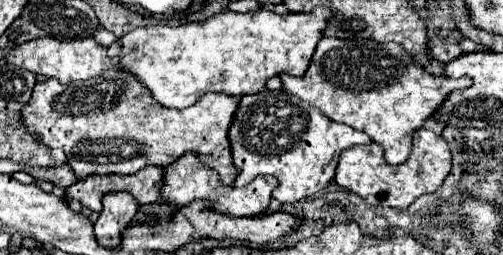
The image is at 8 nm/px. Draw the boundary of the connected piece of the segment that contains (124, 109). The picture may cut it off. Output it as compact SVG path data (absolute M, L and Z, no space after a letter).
M112 67L106 69L106 73L100 73L94 79L80 81L80 83L70 83L64 85L58 79L48 79L44 83L38 83L34 87L30 103L22 111L22 123L26 129L40 137L40 141L46 147L60 147L64 149L68 157L68 165L74 169L74 173L84 179L88 175L108 175L108 173L118 173L118 175L128 175L128 173L138 173L142 167L148 165L160 165L166 167L174 163L178 157L184 153L198 153L200 161L206 163L208 167L216 169L220 173L220 179L224 185L234 183L234 175L238 175L238 169L230 157L230 141L226 133L230 131L230 121L234 117L234 109L238 109L240 97L230 97L226 93L206 93L196 105L186 107L186 109L170 109L164 105L158 105L130 77L124 69Z

